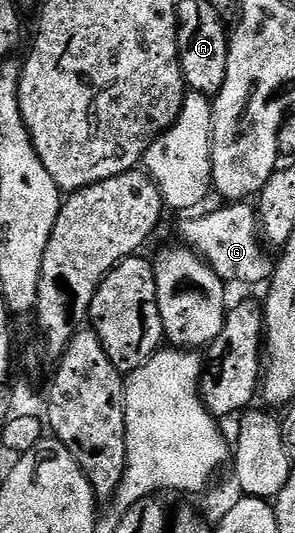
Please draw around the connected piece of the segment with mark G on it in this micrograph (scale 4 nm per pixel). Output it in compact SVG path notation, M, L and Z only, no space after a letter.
M242 201L221 206L225 207L210 215L187 220L181 227L180 242L190 251L196 251L226 284L233 285L236 279L241 283L268 284L273 278L275 259L272 254L268 255L270 252L259 234L259 220L254 204Z

